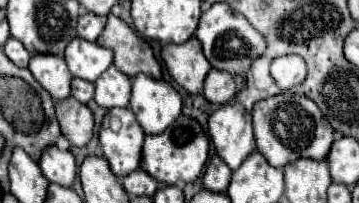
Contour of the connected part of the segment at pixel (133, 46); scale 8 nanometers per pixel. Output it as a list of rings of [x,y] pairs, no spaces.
[[[108,16],[104,32],[96,40],[104,48],[114,50],[114,66],[126,76],[146,74],[150,78],[160,78],[162,68],[152,54],[152,48],[120,18]]]

